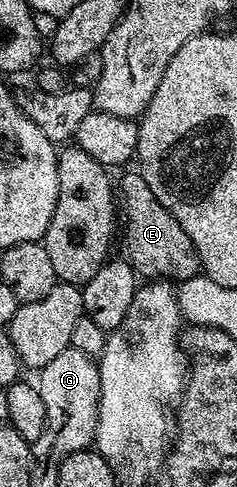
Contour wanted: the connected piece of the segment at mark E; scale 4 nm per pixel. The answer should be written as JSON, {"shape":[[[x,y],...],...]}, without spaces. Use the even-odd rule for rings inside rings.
{"shape":[[[138,173],[124,175],[118,179],[118,191],[119,194],[120,191],[124,194],[123,206],[124,203],[128,206],[128,252],[126,252],[126,258],[132,268],[136,270],[137,276],[148,281],[179,281],[201,274],[200,258],[198,249],[194,249],[194,241],[190,241],[190,237],[186,237],[186,229],[182,229],[182,225],[178,225],[174,213],[170,213],[170,209],[166,209],[166,205],[162,205],[162,201],[158,201],[158,197],[154,197],[150,185],[146,185],[144,178]]]}

